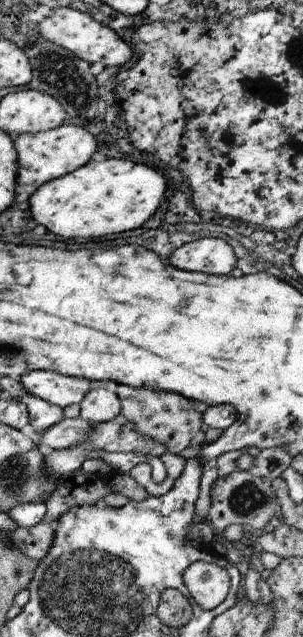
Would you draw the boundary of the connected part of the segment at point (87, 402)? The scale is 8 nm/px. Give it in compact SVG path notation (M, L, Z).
M92 387L85 399L79 403L81 405L79 417L94 425L113 420L120 414L120 400L104 387L98 389Z

